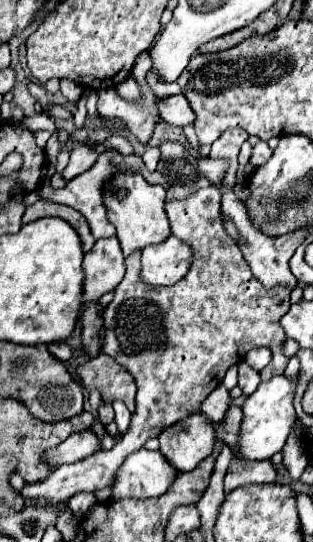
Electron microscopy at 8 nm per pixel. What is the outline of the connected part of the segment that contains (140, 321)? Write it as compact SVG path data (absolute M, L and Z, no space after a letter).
M208 186L180 200L166 200L166 214L170 220L172 234L180 236L194 250L194 258L192 258L192 266L188 274L178 284L168 286L168 288L148 286L140 280L140 252L138 251L141 250L137 250L126 258L124 280L116 286L114 298L104 310L106 340L104 340L102 352L112 356L116 362L120 362L134 376L136 386L138 386L136 412L132 414L128 432L112 450L102 450L80 462L60 466L42 482L24 484L24 488L20 490L20 496L26 500L26 504L38 504L38 502L56 504L56 502L68 500L76 492L96 492L100 488L112 486L112 480L114 480L112 476L122 466L124 458L136 452L138 448L142 448L146 440L160 436L160 432L172 426L174 422L198 412L200 404L222 382L226 370L232 364L240 362L250 348L266 346L272 350L272 361L260 371L261 381L268 381L274 374L282 374L286 370L288 358L282 352L282 344L286 342L286 336L278 320L290 308L292 290L286 286L276 286L272 290L266 290L264 286L260 286L254 274L250 274L250 266L246 266L242 250L228 234L222 232L220 198L222 198L220 190L214 186Z

